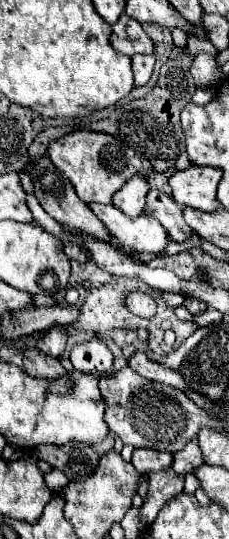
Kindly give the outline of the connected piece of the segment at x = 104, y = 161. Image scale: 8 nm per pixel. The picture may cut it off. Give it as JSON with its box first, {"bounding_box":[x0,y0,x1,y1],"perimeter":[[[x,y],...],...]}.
{"bounding_box":[48,131,152,203],"perimeter":[[[74,131],[70,135],[64,135],[50,143],[48,157],[52,163],[72,181],[78,197],[86,203],[112,203],[112,195],[136,173],[148,175],[152,165],[134,153],[128,145],[122,145],[122,141],[106,135],[106,133],[94,133],[94,131]]]}

